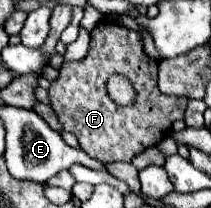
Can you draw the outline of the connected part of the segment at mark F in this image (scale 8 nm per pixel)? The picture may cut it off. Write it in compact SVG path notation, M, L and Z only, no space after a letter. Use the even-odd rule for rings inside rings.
M100 21L90 33L88 55L80 61L64 61L60 75L52 81L48 93L64 131L74 133L92 159L98 159L100 163L130 163L134 155L162 141L170 133L172 123L182 119L186 111L188 99L164 95L156 87L156 75L158 63L144 53L140 33L116 25L114 21ZM114 73L120 73L134 83L134 89L138 91L134 105L120 107L108 97L106 79Z

